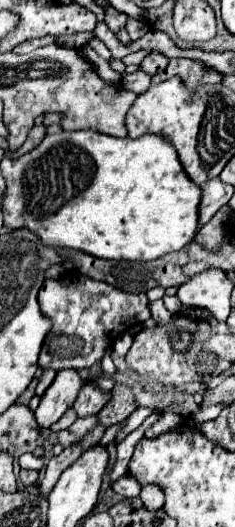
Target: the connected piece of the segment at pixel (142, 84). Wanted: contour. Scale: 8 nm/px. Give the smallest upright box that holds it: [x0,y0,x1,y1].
[122,68,150,94]

